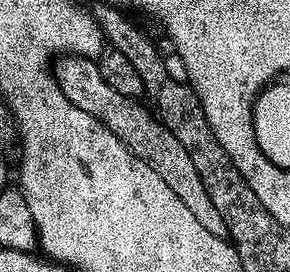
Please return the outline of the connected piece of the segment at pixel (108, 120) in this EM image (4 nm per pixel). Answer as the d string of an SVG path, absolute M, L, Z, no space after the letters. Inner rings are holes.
M69 53L60 63L61 68L58 71L56 68L55 78L63 97L67 97L71 105L79 105L83 113L91 113L91 117L95 117L103 126L119 135L133 154L153 166L155 173L159 173L159 177L163 177L163 181L171 185L175 197L179 197L179 201L183 201L183 205L191 209L191 214L198 219L199 225L203 225L203 229L207 229L207 233L215 233L215 237L220 239L229 239L227 221L219 217L219 209L215 209L215 204L211 202L211 197L199 177L199 169L195 169L195 161L191 161L191 153L187 153L179 137L175 137L175 133L171 133L148 106L145 108L140 103L140 98L119 93L119 89L111 89L111 85L103 81L103 73L96 58Z

